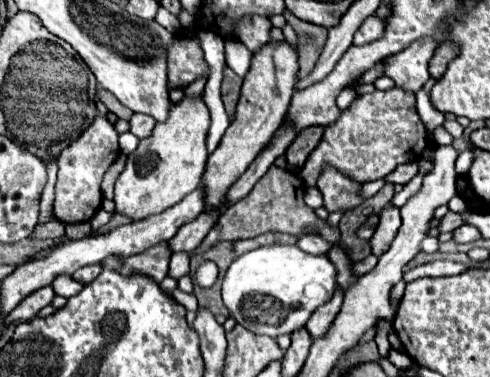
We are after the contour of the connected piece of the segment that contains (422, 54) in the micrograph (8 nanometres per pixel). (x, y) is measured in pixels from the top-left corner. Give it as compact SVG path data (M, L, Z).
M440 36L440 40L416 40L402 52L388 56L386 58L386 70L384 74L390 76L396 86L408 90L408 92L418 92L426 80L430 78L428 64L434 54L434 50L444 42L446 38Z

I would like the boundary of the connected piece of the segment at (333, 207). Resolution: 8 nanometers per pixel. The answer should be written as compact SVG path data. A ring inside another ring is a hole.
M324 164L316 186L324 196L324 208L328 212L348 212L364 202L360 196L362 184L342 174L332 164Z

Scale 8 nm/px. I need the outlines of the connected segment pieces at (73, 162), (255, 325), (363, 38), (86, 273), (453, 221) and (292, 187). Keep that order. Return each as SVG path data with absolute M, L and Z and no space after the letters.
M98 116L84 134L62 150L58 160L58 182L56 182L56 200L54 200L54 214L64 224L74 222L88 222L102 206L102 190L100 182L108 166L118 158L118 132L116 128L102 116Z
M264 246L238 256L222 282L222 298L238 324L250 332L276 338L306 326L308 316L336 290L336 268L328 256L314 256L298 246Z
M370 16L362 22L362 26L358 28L358 32L354 34L354 44L368 44L372 40L378 40L380 36L384 36L384 22L378 20L376 16Z
M92 264L92 266L86 266L86 268L78 268L72 278L76 282L82 282L82 284L90 284L96 276L100 274L100 264Z
M448 212L442 222L440 222L440 232L454 232L456 228L466 224L466 216L464 214L456 214L456 212Z
M272 166L258 182L256 186L252 188L252 192L248 196L244 196L242 200L238 200L236 204L232 204L220 218L218 222L214 224L214 228L206 234L206 238L202 240L202 244L188 252L188 256L196 256L196 254L202 254L202 252L208 252L214 244L222 242L222 240L244 240L244 238L254 238L254 236L260 236L260 234L266 234L266 232L288 232L288 234L294 234L294 236L302 236L304 234L304 228L306 226L316 226L320 236L324 236L326 240L330 242L336 242L340 238L340 232L338 228L332 228L326 224L326 220L320 220L316 218L314 210L310 210L304 202L304 182L288 172L288 170L282 170L278 166Z

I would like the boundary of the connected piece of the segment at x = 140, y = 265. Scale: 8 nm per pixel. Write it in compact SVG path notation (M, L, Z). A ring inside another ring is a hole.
M162 242L162 244L148 248L142 254L124 258L120 272L126 270L130 274L142 274L142 276L148 276L156 282L162 282L168 274L168 262L170 262L170 250L168 250L168 244Z

